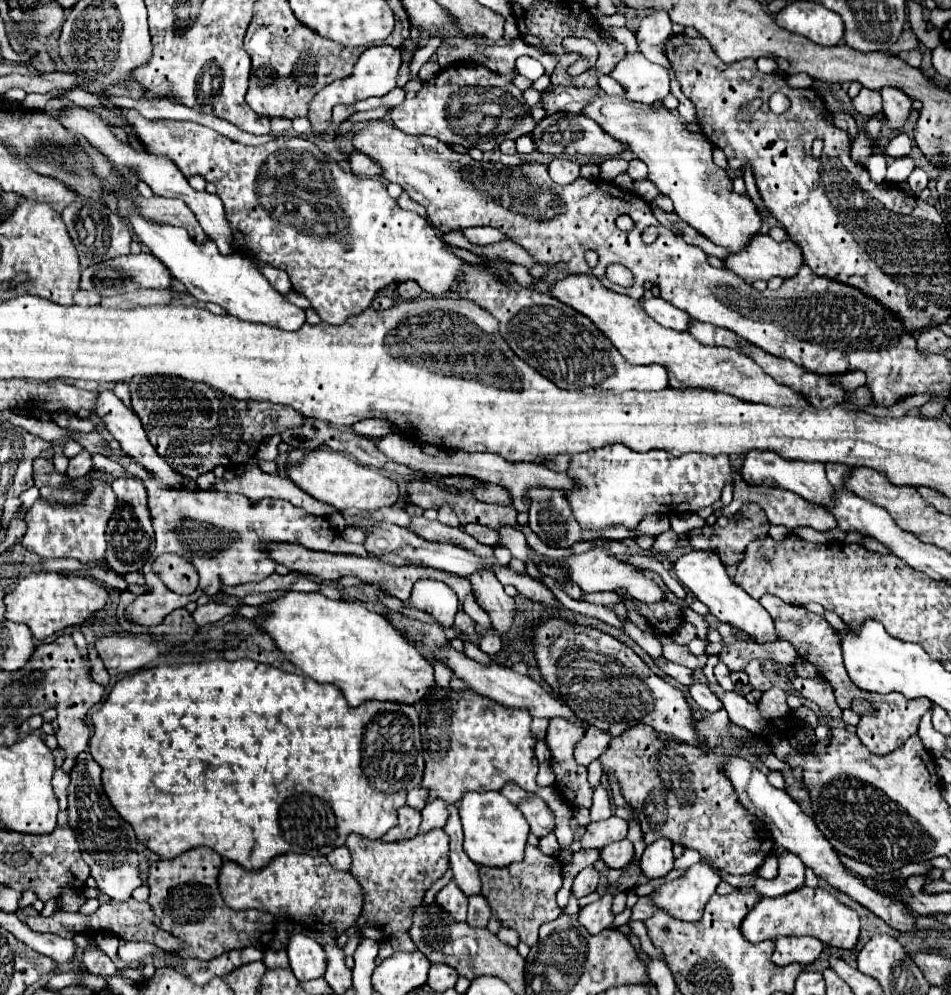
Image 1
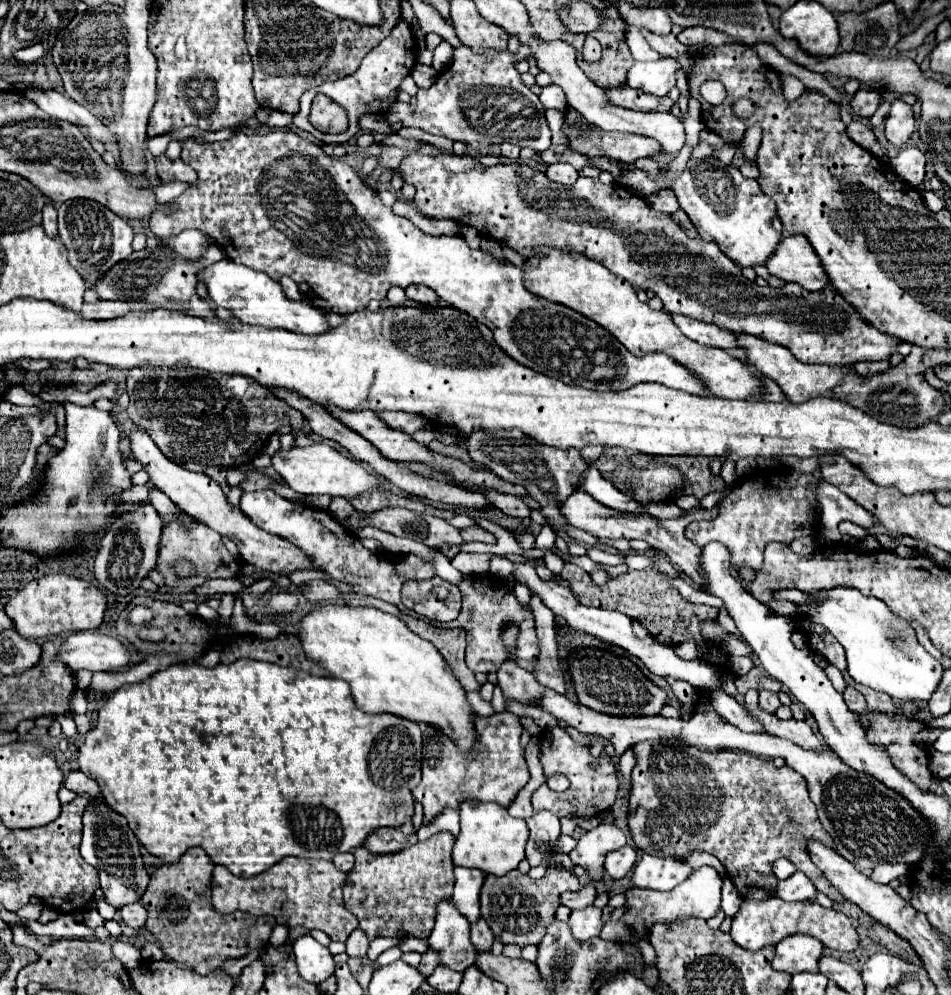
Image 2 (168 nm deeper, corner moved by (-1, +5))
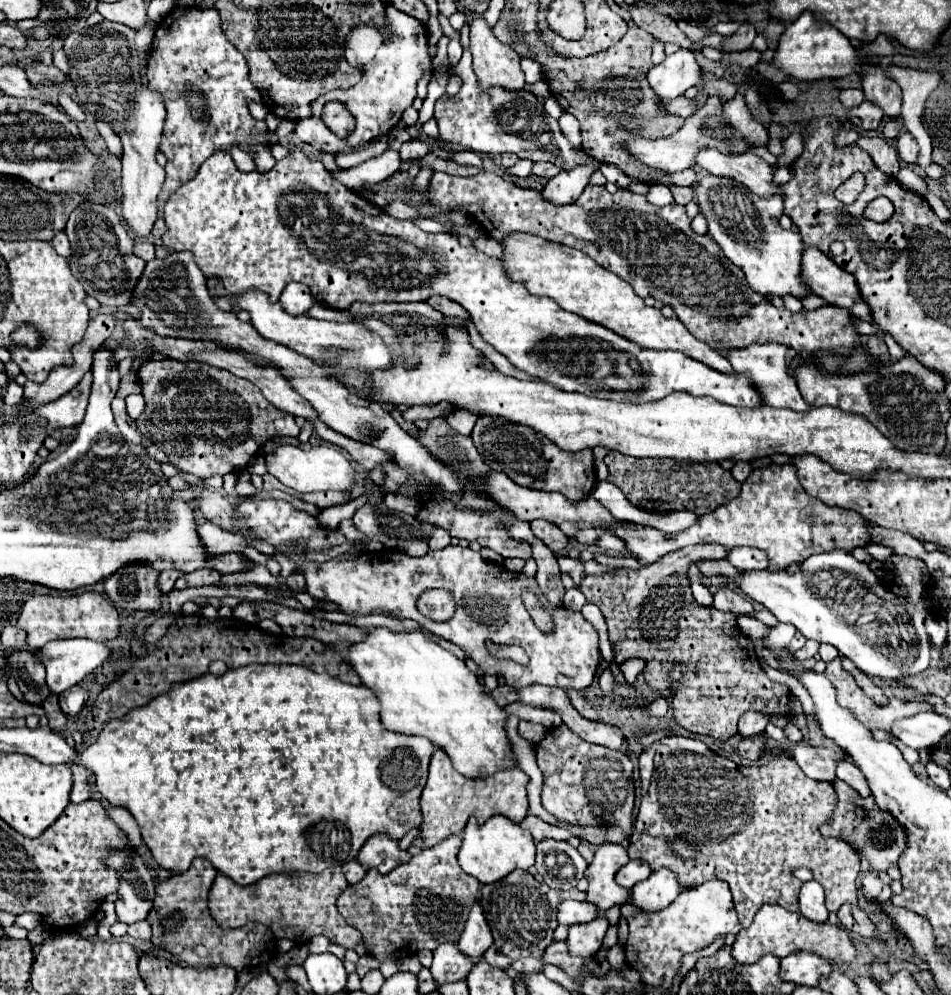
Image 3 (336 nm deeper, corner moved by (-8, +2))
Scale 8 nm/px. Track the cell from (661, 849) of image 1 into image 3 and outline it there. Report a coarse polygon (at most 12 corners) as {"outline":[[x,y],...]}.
{"outline":[[662,867],[632,887],[632,903],[660,911],[678,897],[678,877]]}

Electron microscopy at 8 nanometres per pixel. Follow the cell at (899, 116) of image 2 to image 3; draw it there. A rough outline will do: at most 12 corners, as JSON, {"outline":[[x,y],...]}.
{"outline":[[908,131],[898,135],[896,151],[916,163],[918,145]]}

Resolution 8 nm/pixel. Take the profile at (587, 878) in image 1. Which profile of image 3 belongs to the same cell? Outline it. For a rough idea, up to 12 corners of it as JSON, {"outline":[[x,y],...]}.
{"outline":[[562,901],[558,923],[576,925],[596,917],[596,907],[586,901]]}

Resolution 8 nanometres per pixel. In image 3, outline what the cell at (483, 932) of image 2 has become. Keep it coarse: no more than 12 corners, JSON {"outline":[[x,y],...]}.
{"outline":[[494,945],[482,955],[492,967],[506,969],[510,961]]}

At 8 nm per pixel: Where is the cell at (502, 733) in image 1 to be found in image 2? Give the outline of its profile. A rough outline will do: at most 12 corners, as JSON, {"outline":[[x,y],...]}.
{"outline":[[511,712],[477,716],[461,754],[423,726],[413,796],[429,824],[465,800],[507,808],[529,782]]}

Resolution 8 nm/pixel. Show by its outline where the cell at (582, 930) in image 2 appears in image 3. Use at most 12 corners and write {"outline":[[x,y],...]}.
{"outline":[[608,921],[570,927],[570,951],[592,957],[600,949]]}

